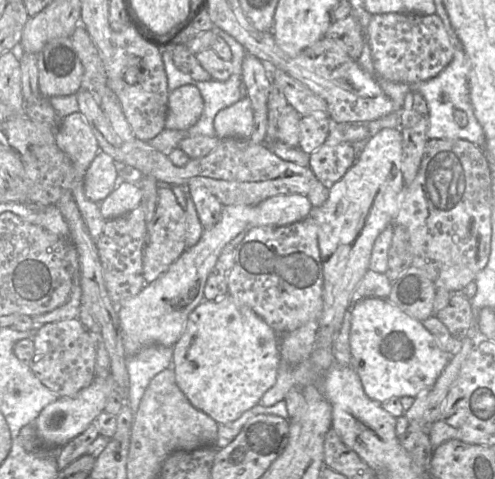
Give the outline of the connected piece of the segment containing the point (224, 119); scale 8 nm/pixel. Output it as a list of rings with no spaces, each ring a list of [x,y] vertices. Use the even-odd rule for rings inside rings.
[[[248,98],[220,110],[213,121],[219,139],[247,139],[252,133],[254,112]]]

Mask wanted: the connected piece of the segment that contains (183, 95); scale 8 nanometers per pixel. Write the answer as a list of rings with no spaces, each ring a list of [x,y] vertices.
[[[193,85],[169,91],[164,129],[186,130],[193,126],[203,111],[203,99]]]

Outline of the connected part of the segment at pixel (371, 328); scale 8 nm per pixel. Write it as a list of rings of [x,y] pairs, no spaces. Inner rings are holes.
[[[364,298],[350,308],[351,367],[359,376],[366,395],[379,403],[390,398],[412,397],[430,389],[448,364],[453,354],[444,352],[422,323],[388,299]]]

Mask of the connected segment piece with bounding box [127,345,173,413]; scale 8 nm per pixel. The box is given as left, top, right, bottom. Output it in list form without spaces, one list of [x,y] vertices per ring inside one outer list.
[[[151,345],[127,358],[129,389],[127,405],[135,413],[151,380],[160,372],[171,368],[173,347]]]

